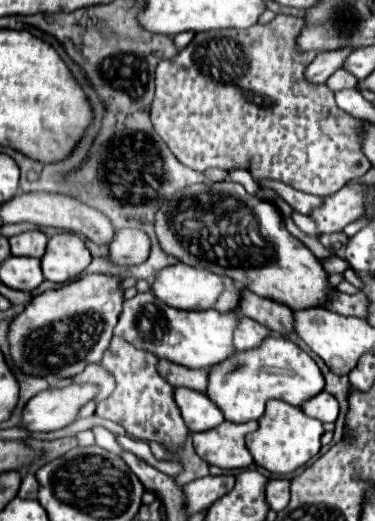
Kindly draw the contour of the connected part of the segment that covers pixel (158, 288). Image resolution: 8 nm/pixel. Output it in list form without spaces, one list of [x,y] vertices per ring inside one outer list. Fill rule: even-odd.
[[[177,262],[177,264],[167,266],[161,272],[157,272],[157,276],[153,280],[155,280],[151,284],[153,294],[173,308],[181,308],[181,310],[209,310],[209,308],[213,308],[219,312],[237,310],[237,302],[239,302],[237,288],[239,286],[233,280],[229,280],[227,276],[217,276],[209,270],[197,270],[187,264]]]

